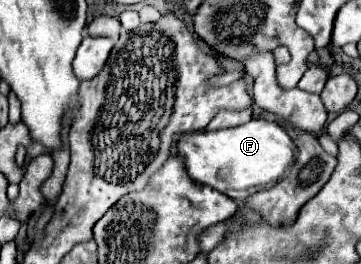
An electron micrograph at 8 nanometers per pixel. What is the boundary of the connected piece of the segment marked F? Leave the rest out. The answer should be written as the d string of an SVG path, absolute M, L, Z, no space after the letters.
M250 120L248 124L226 128L226 130L202 130L182 134L176 142L178 154L184 158L188 176L200 184L212 186L228 198L240 202L256 190L274 186L292 166L296 156L296 146L288 132L266 120Z

